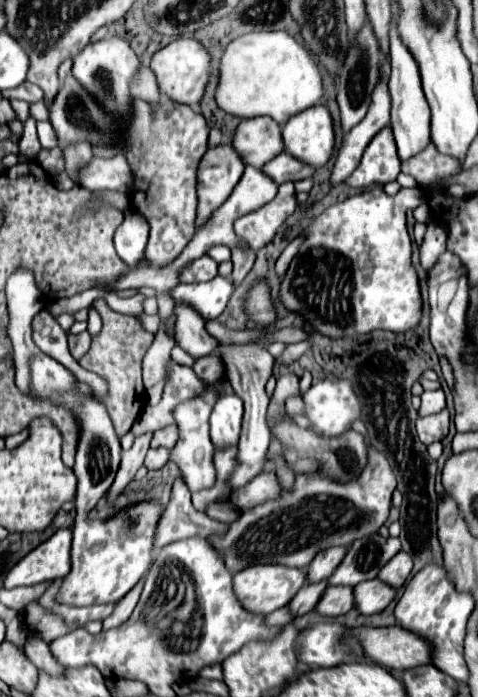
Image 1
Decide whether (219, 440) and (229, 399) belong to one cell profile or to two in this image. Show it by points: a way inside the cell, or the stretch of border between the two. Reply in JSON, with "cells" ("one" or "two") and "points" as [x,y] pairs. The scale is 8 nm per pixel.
{"cells":"one","points":[[216,432]]}

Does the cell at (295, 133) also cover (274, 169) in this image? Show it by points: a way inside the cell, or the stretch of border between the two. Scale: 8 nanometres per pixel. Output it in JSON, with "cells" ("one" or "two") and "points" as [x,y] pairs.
{"cells":"two","points":[[284,152],[315,169]]}

